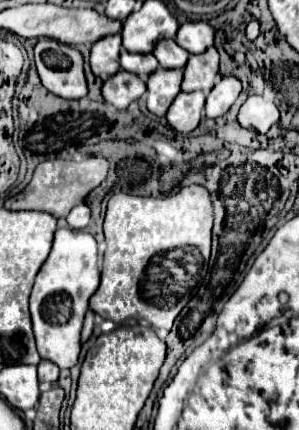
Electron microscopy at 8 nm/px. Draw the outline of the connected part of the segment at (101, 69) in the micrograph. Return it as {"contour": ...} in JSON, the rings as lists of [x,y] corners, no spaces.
{"contour":[[[107,35],[91,47],[91,71],[97,77],[111,77],[119,71],[121,35]]]}

